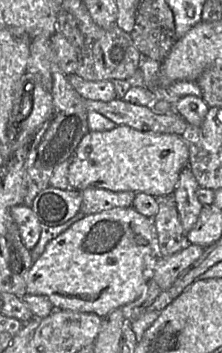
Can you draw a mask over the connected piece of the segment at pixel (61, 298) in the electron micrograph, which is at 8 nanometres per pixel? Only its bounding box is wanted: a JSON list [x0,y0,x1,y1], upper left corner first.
[26,206,159,318]

